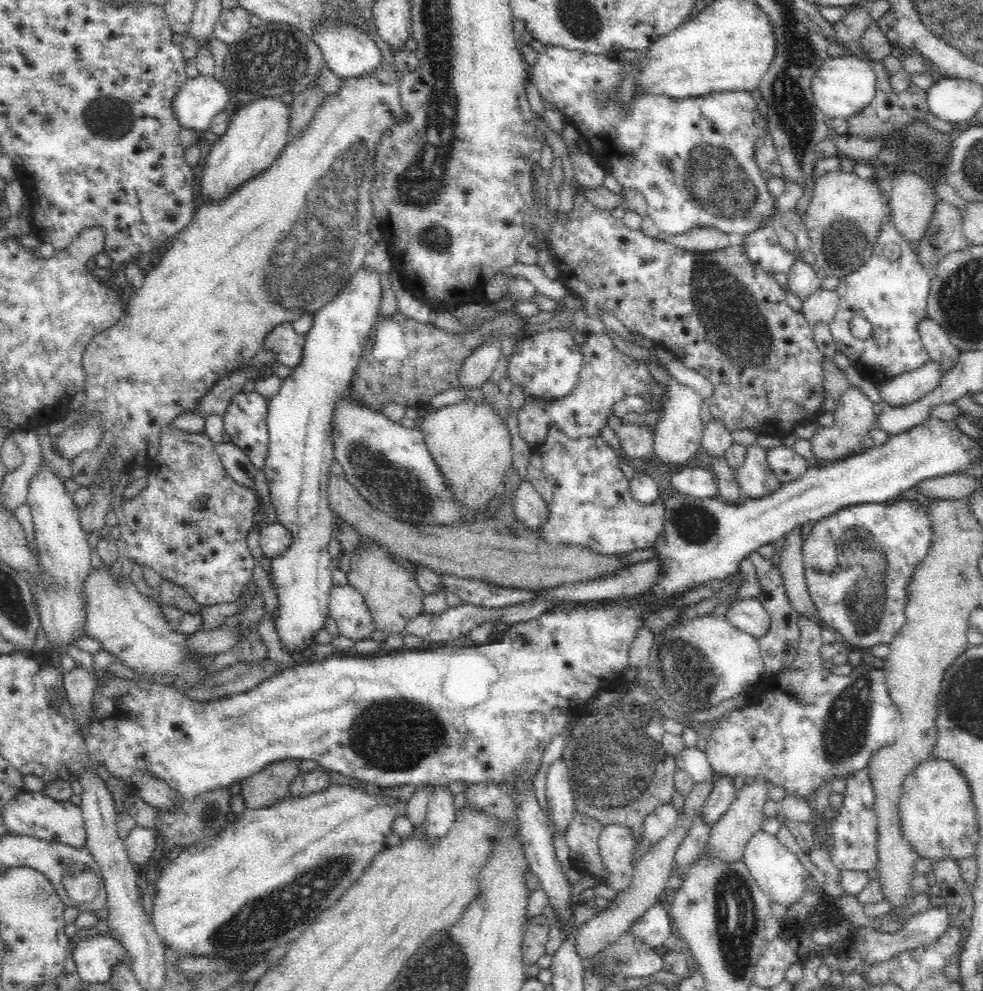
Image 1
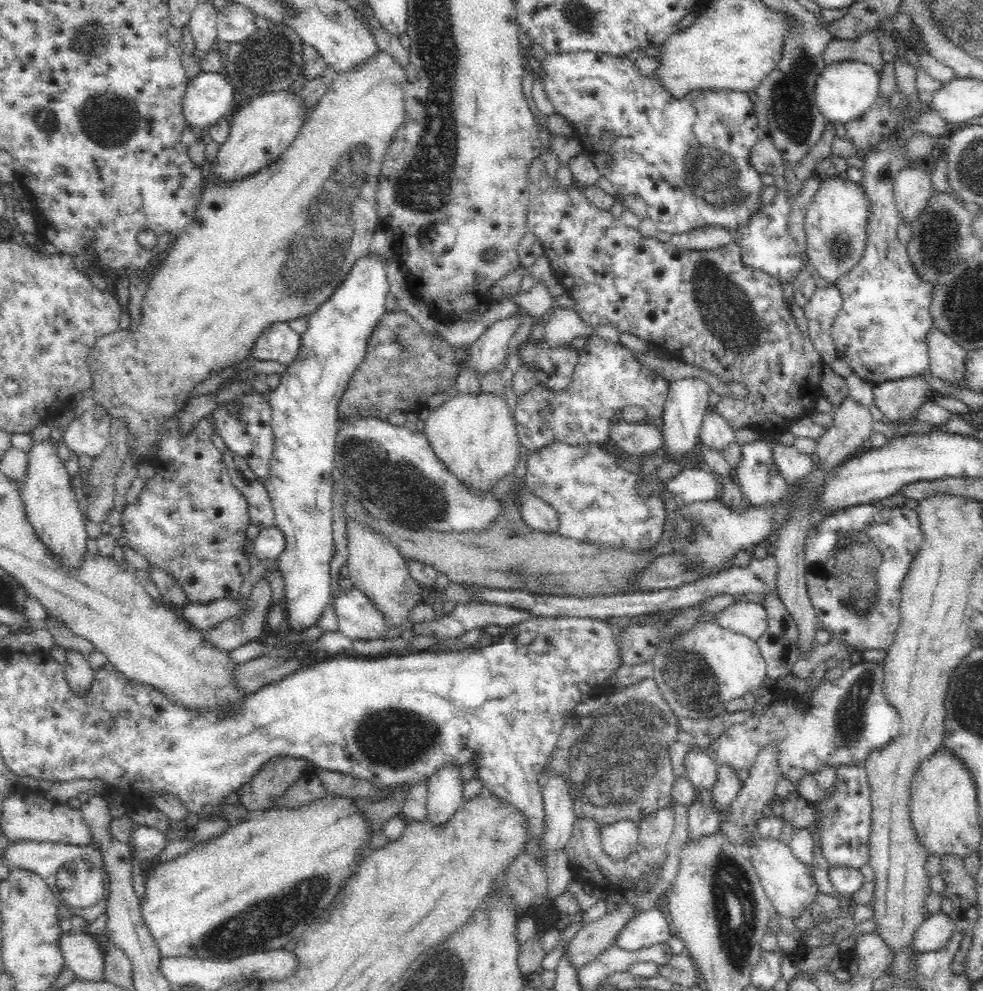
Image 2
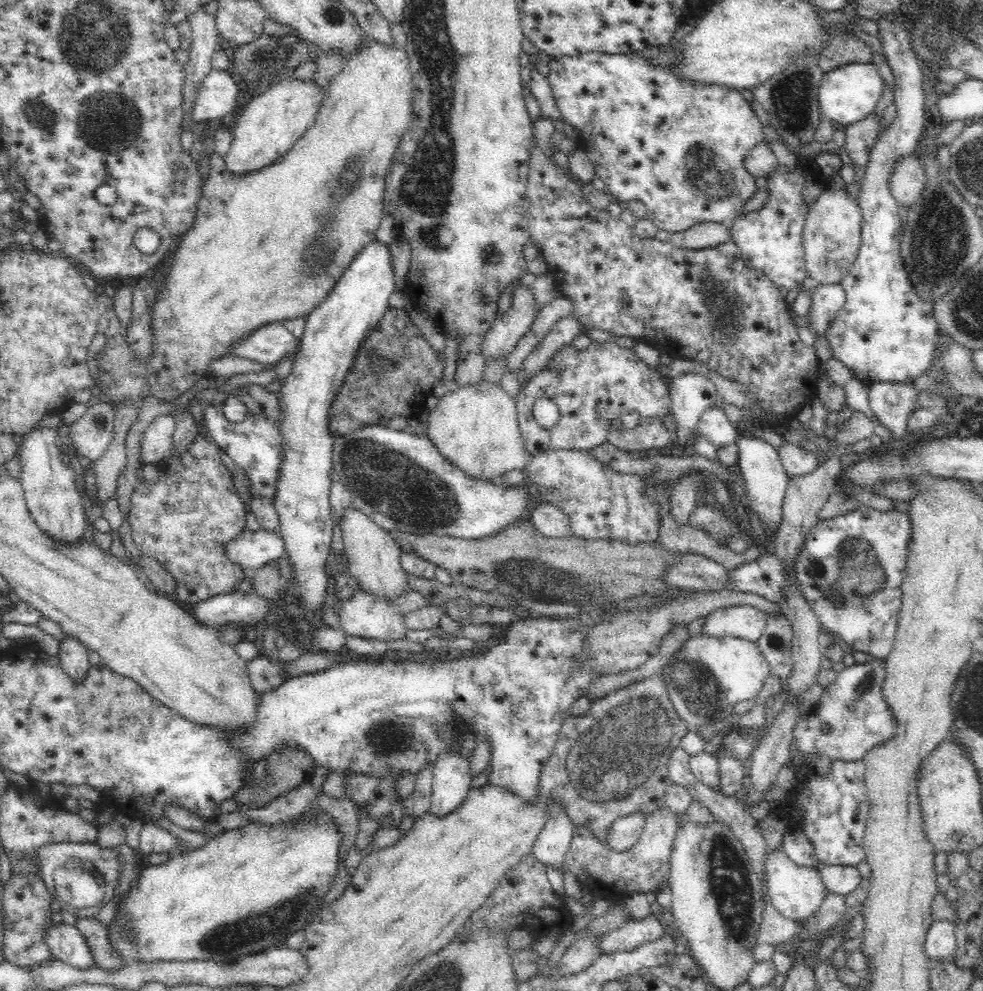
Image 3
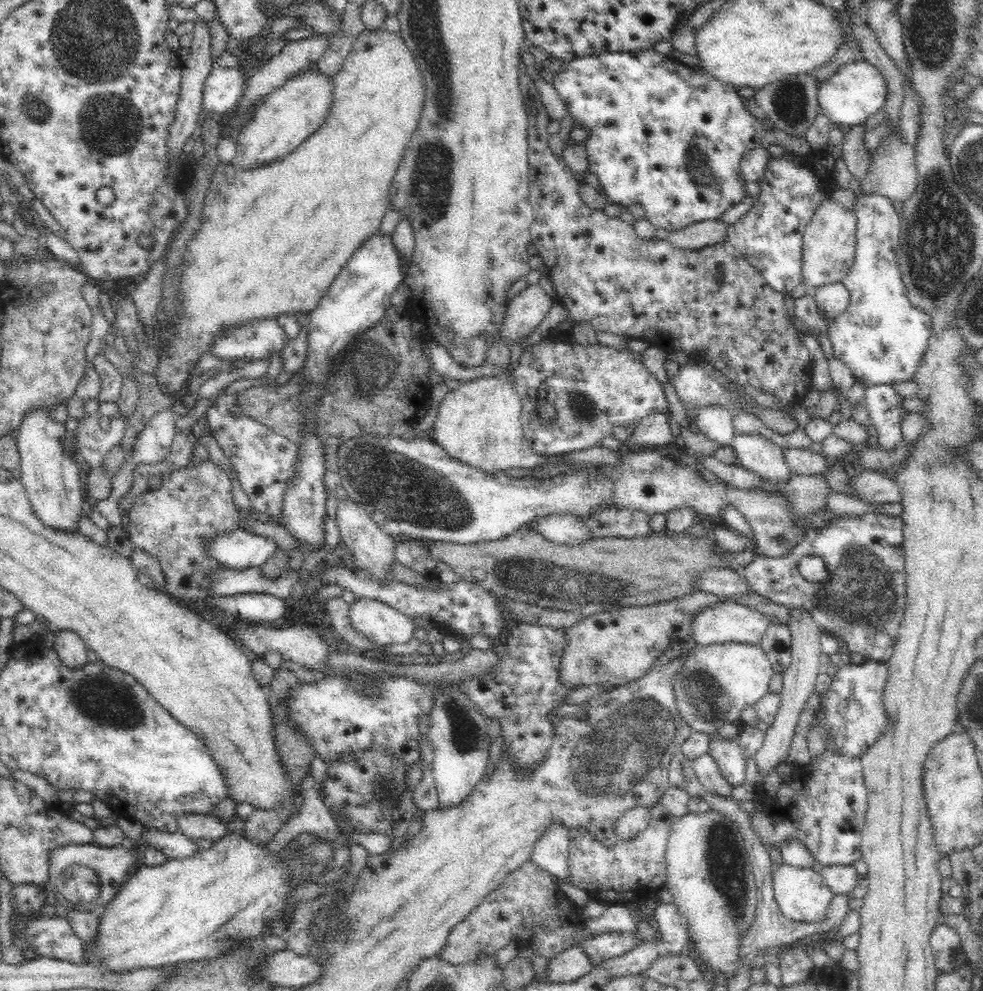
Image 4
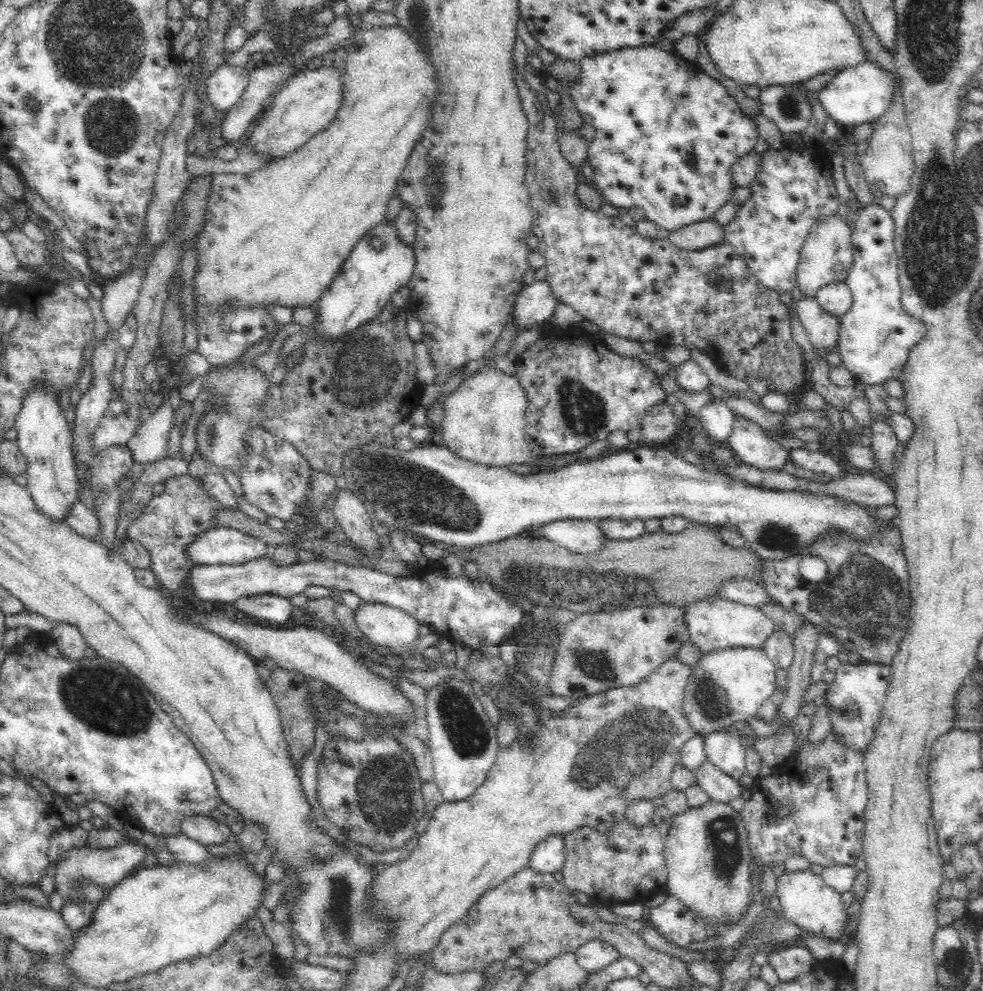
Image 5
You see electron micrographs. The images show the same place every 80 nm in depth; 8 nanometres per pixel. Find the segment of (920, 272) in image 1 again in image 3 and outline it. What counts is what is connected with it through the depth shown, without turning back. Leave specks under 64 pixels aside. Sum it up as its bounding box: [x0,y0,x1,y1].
[825,12,940,386]

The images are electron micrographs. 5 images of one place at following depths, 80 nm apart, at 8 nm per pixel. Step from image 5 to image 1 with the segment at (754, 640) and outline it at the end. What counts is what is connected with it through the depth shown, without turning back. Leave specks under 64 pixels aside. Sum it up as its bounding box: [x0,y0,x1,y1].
[725,598,770,639]

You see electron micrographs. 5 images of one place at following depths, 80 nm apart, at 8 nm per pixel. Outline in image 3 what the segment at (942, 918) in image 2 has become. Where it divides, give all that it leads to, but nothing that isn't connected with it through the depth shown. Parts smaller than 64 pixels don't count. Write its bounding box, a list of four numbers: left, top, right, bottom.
[924,920,958,964]

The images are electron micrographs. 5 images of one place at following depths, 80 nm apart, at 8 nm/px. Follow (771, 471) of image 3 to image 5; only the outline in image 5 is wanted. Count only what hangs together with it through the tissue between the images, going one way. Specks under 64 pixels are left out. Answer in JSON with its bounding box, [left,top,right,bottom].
[725,415,789,471]

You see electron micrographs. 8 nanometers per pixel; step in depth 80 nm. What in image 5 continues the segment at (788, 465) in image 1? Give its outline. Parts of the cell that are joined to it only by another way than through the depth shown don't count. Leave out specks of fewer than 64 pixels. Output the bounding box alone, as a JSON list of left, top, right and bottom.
[789,446,847,479]

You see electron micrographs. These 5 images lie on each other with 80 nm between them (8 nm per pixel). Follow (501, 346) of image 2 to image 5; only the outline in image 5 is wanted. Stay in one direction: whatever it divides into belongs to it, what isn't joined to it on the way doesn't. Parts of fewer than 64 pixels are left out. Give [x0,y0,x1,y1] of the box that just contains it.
[513,280,559,328]

